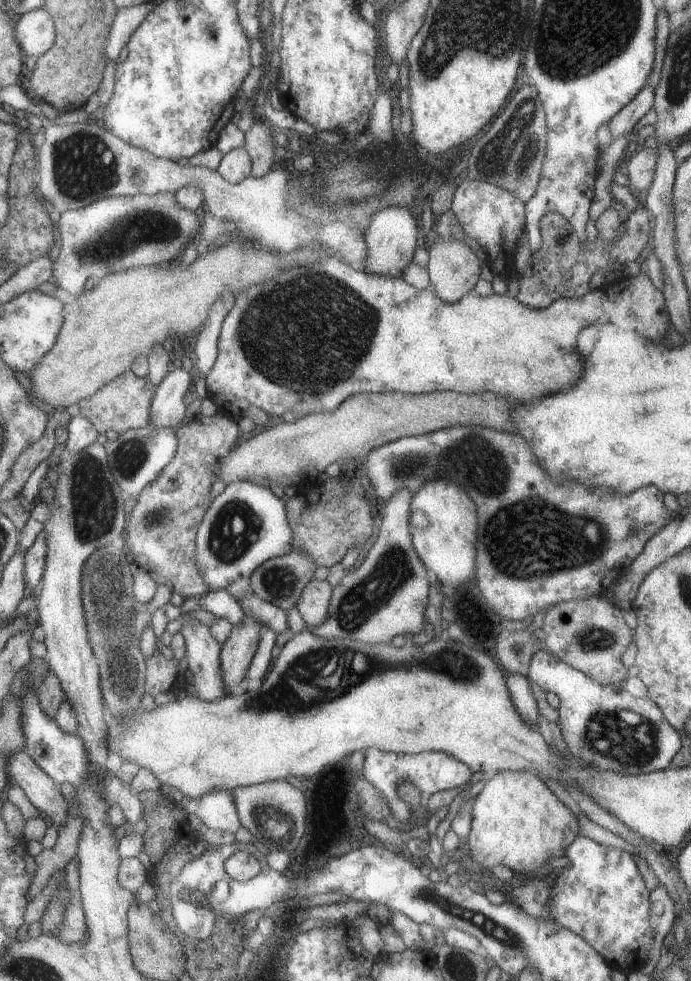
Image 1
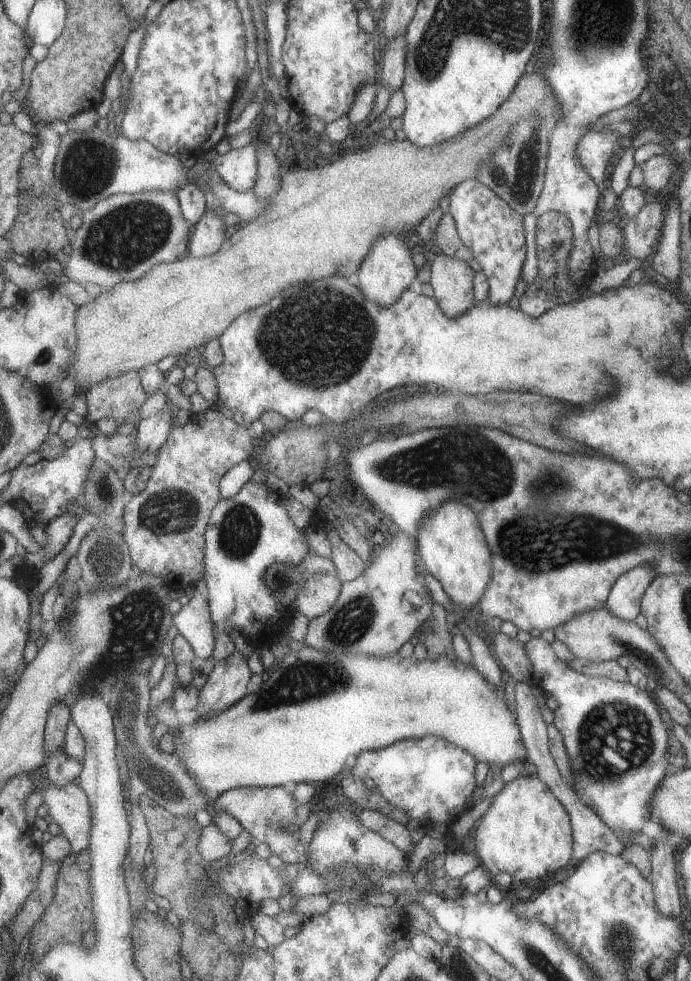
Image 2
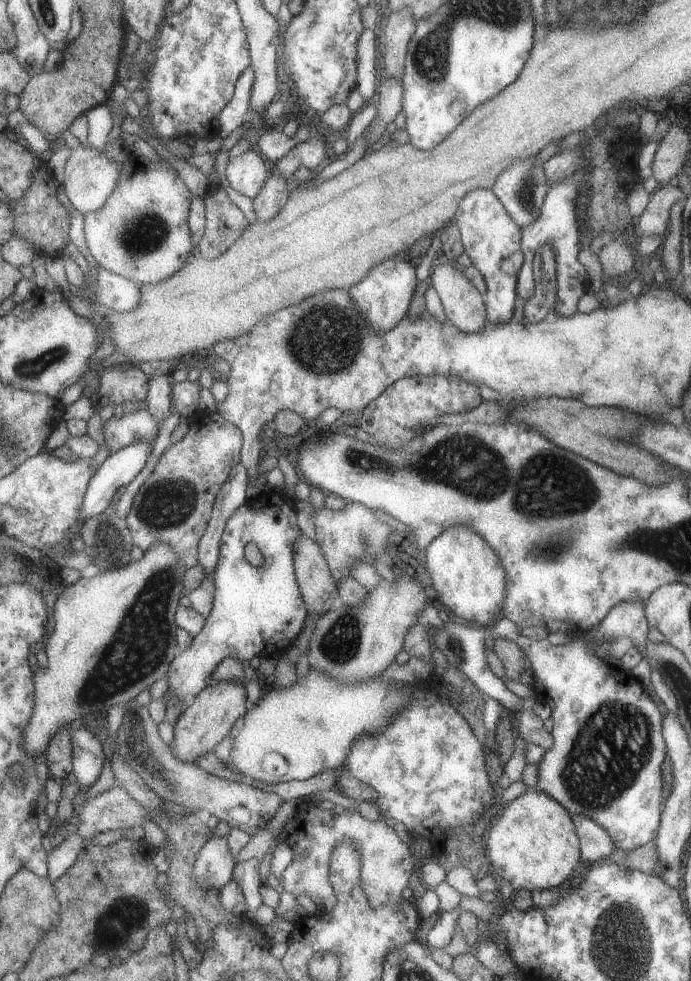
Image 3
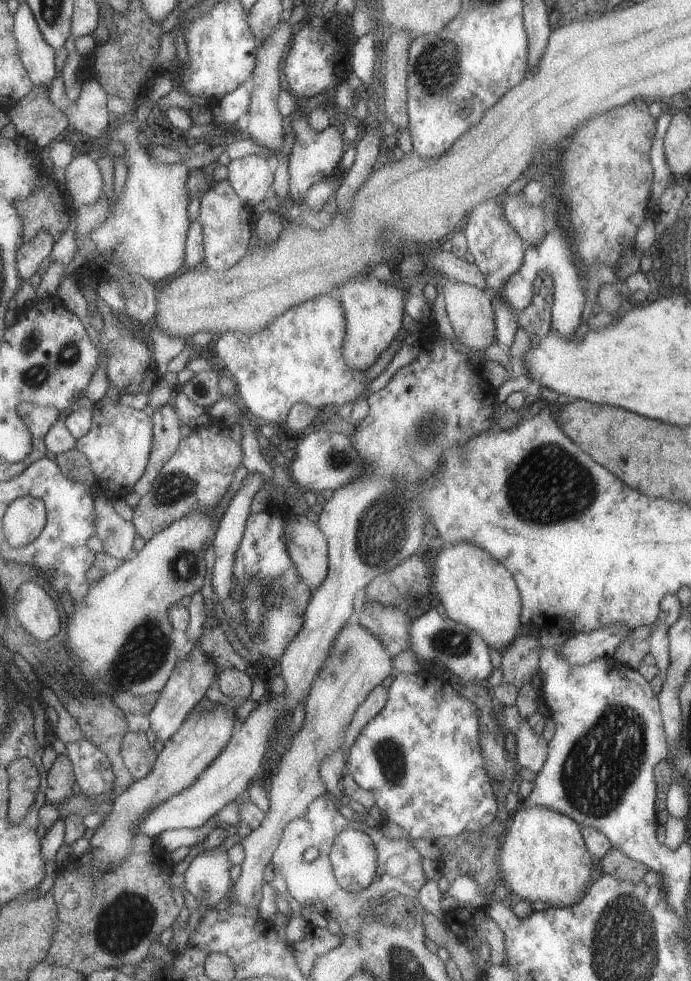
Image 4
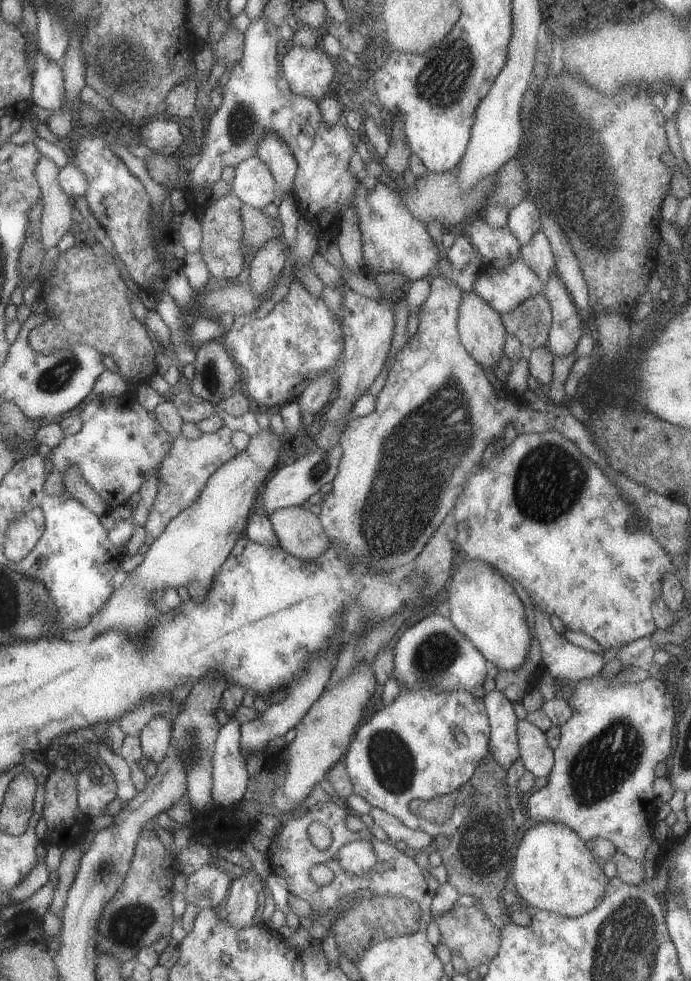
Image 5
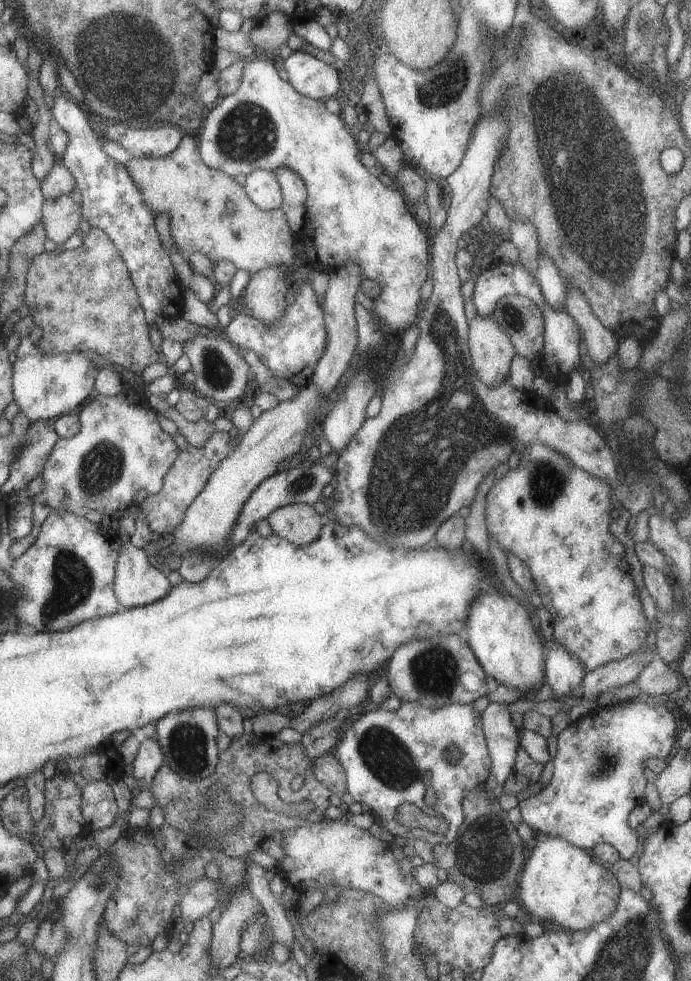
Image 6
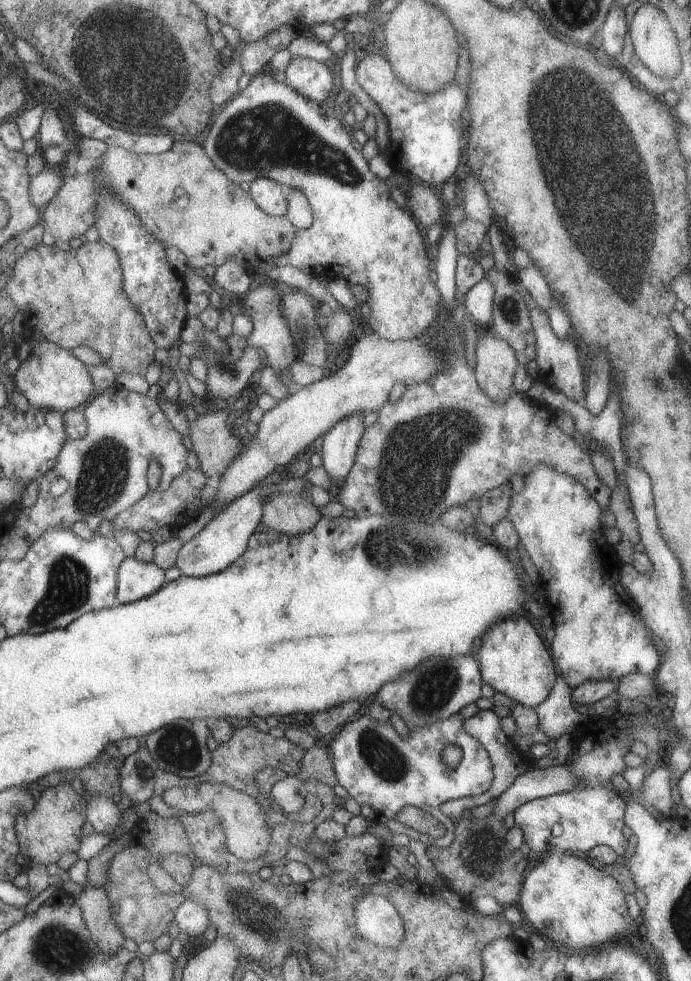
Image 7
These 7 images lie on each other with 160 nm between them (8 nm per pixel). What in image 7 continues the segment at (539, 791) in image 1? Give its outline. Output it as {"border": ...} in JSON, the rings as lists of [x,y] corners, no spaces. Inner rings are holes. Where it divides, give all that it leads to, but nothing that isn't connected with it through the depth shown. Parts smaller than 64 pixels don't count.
{"border":[[[554,847],[540,857],[533,870],[527,872],[521,884],[517,908],[537,930],[537,935],[548,943],[572,951],[596,949],[616,939],[625,941],[624,937],[629,934],[633,920],[627,914],[624,892],[615,879],[589,865],[588,859],[582,855],[563,852]]]}

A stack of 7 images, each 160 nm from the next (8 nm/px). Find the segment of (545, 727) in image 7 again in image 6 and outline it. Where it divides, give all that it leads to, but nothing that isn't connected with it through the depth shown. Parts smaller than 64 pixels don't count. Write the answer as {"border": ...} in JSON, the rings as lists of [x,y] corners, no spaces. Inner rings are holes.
{"border":[[[555,640],[551,641],[553,644],[545,655],[543,674],[545,674],[546,683],[552,690],[552,695],[557,696],[560,700],[565,696],[570,696],[571,690],[581,683],[585,670],[575,654],[555,644]]]}

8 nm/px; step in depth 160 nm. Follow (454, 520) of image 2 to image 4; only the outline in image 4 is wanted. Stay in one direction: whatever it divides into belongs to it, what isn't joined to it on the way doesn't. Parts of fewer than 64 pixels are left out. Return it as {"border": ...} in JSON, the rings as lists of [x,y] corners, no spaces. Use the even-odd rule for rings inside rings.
{"border":[[[468,543],[446,544],[433,556],[430,571],[442,615],[475,632],[500,654],[515,641],[520,632],[520,595],[511,574],[496,559]]]}

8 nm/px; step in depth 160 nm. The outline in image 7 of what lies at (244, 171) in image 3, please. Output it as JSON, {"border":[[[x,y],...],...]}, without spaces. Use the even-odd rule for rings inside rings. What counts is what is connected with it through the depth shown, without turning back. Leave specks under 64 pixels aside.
{"border":[[[255,178],[249,182],[248,194],[253,203],[264,214],[282,217],[287,212],[286,195],[283,186],[269,178]]]}

